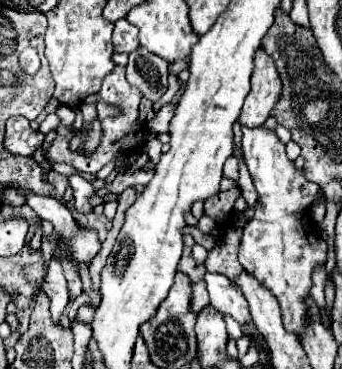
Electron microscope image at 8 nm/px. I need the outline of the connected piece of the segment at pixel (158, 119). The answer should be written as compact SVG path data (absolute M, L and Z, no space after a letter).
M173 103L163 106L148 122L148 126L157 133L167 133L169 122L175 113L175 109L176 104Z

